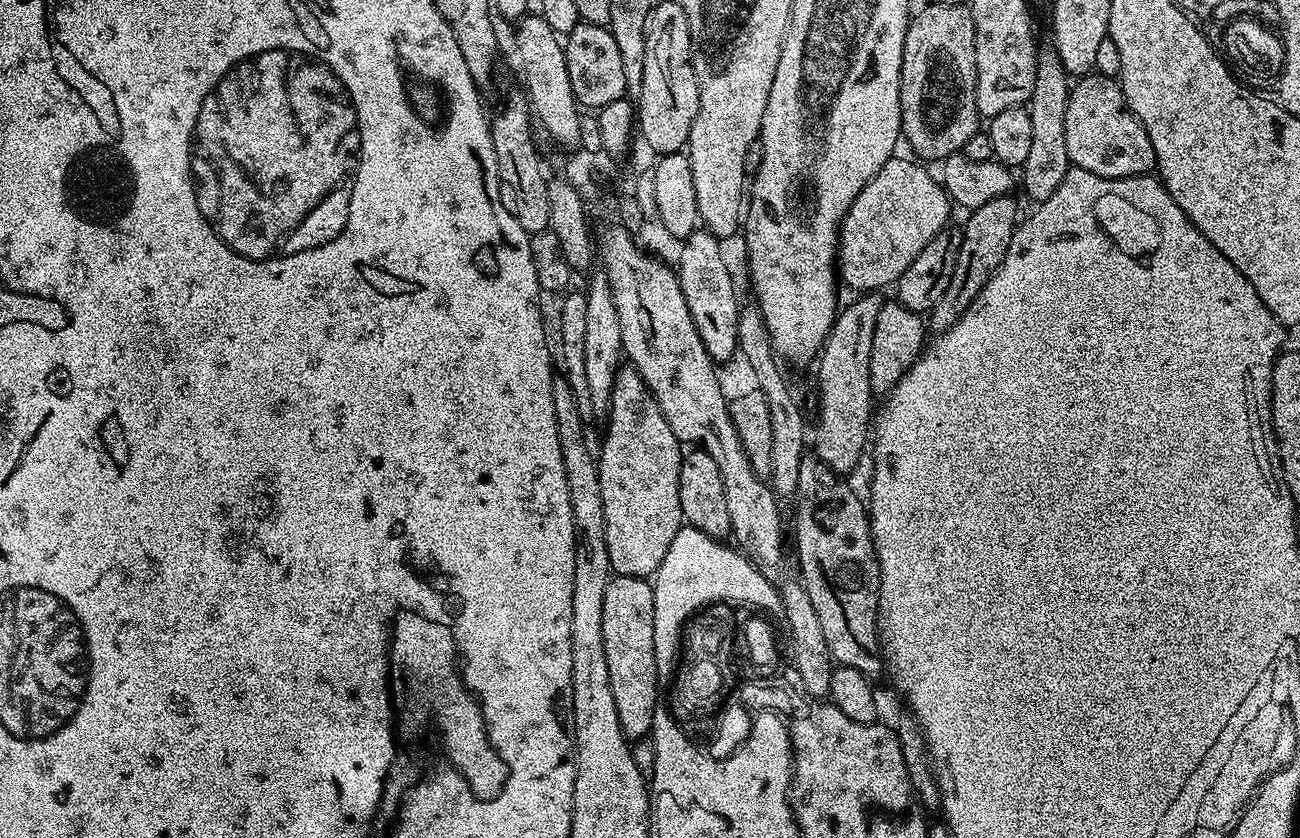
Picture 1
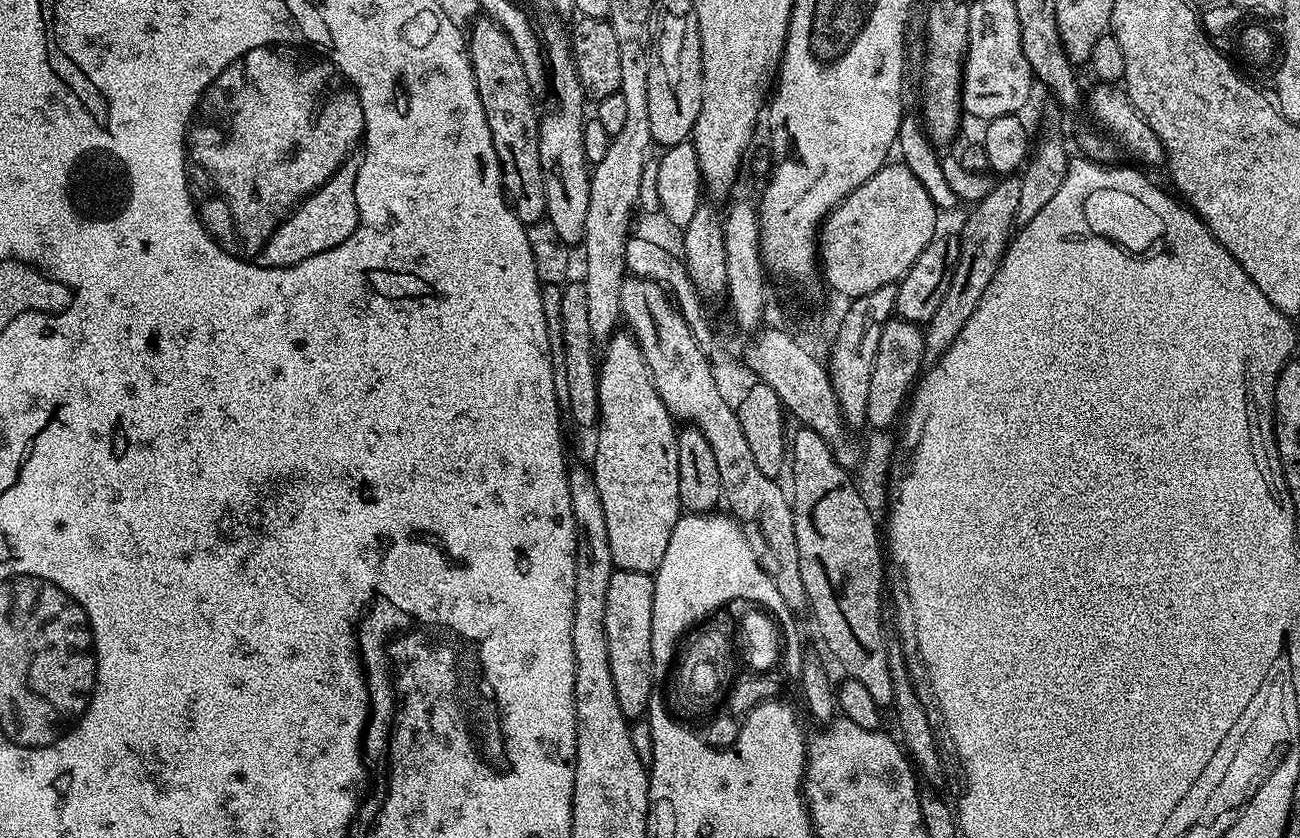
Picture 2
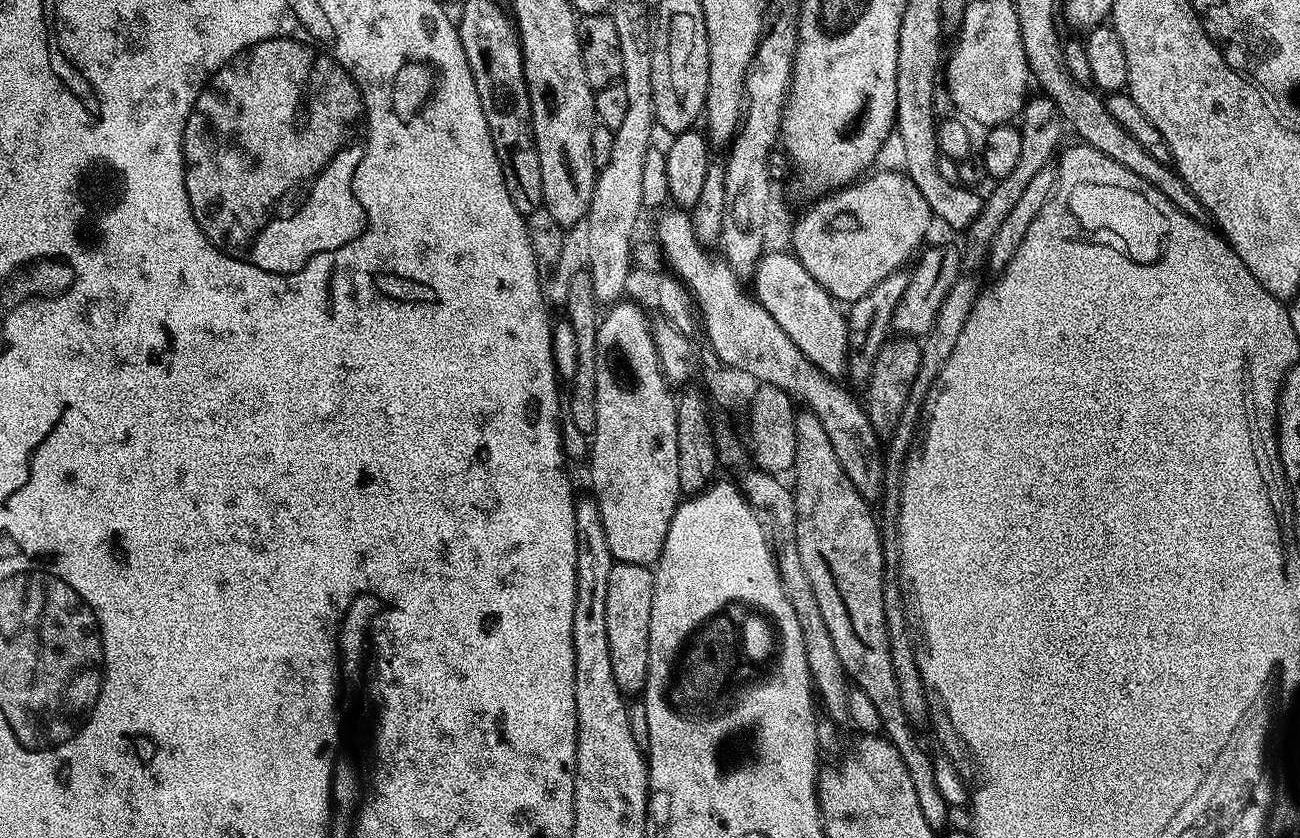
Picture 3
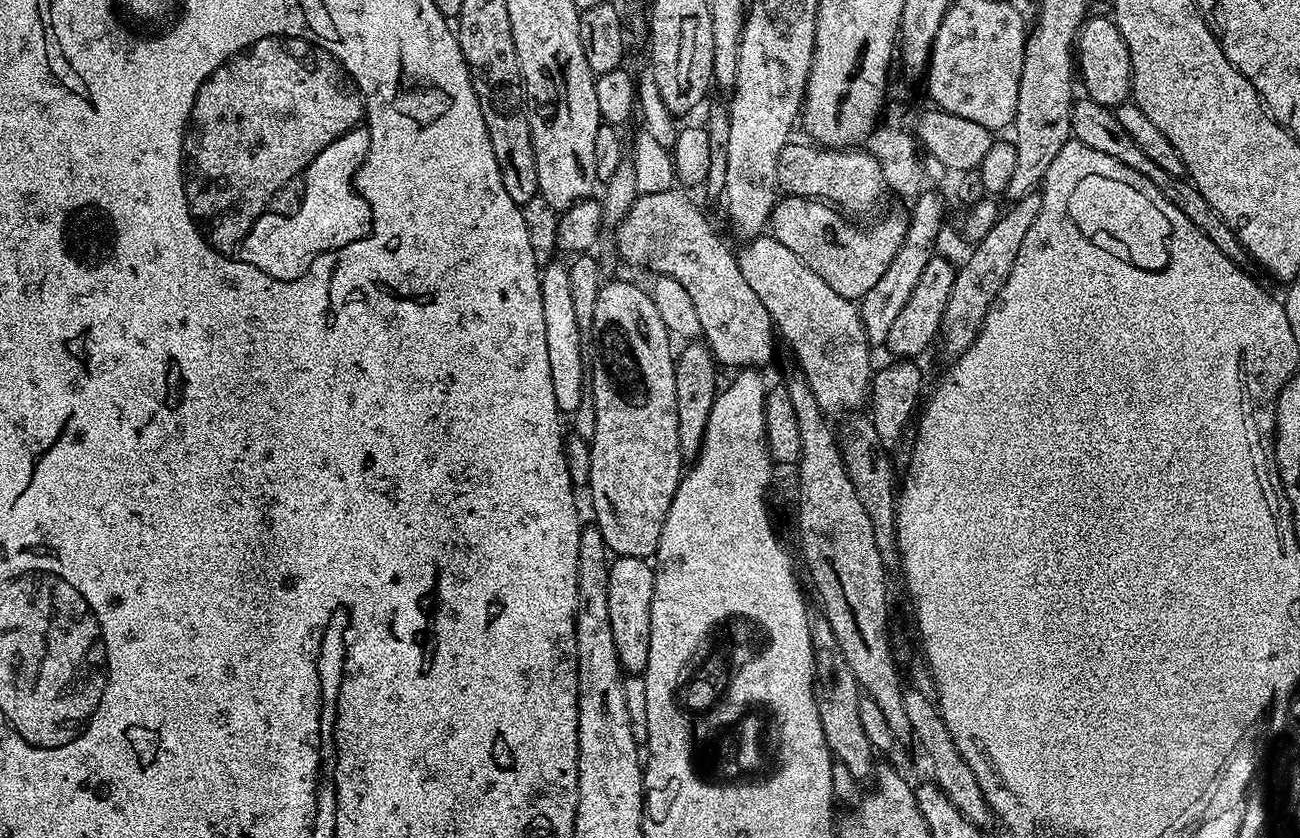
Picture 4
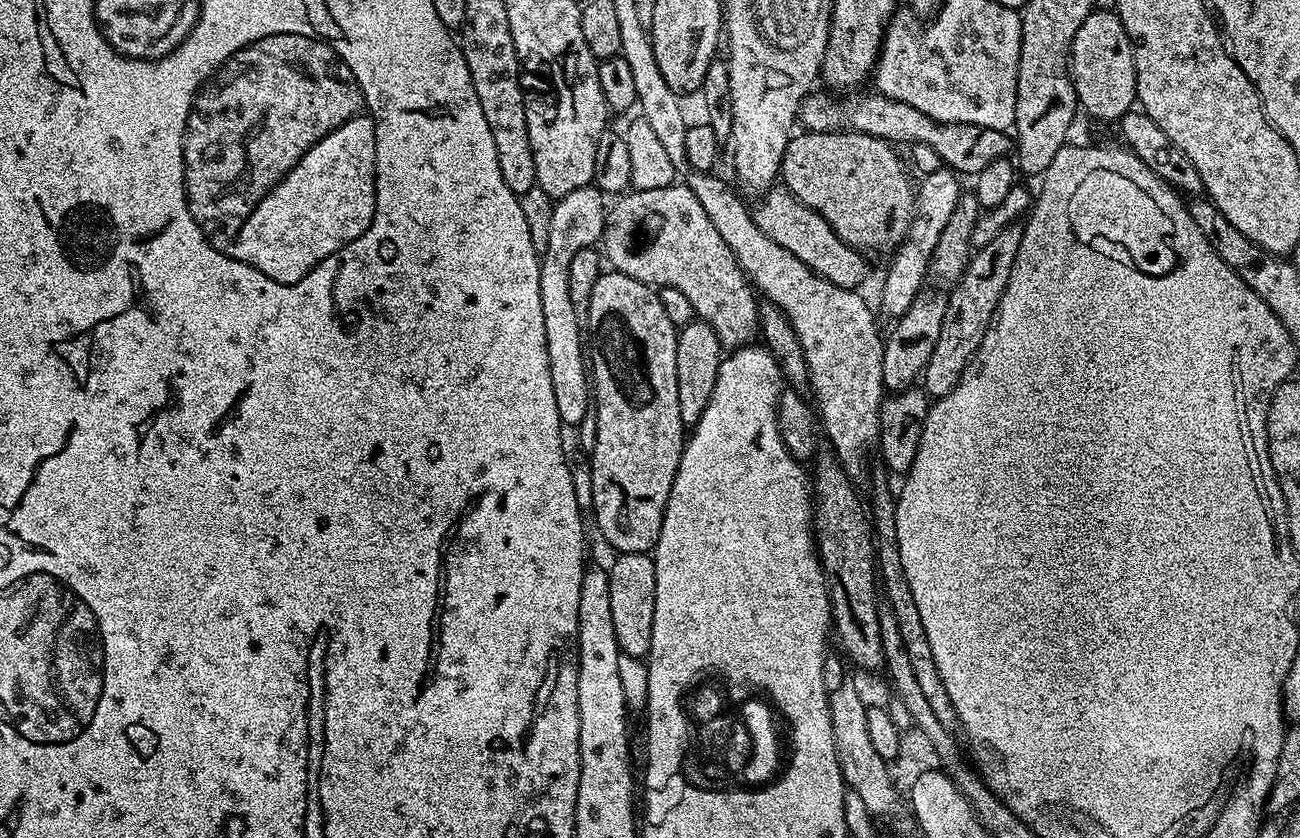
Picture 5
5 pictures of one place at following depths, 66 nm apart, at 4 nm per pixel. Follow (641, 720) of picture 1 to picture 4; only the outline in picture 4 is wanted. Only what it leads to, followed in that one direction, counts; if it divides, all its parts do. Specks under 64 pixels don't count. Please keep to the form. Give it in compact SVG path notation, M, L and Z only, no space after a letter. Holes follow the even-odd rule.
M616 556L608 565L608 597L610 605L610 630L614 634L614 650L618 650L618 662L621 669L628 674L642 674L650 658L650 606L654 598L656 585L656 568L645 558L633 556Z

